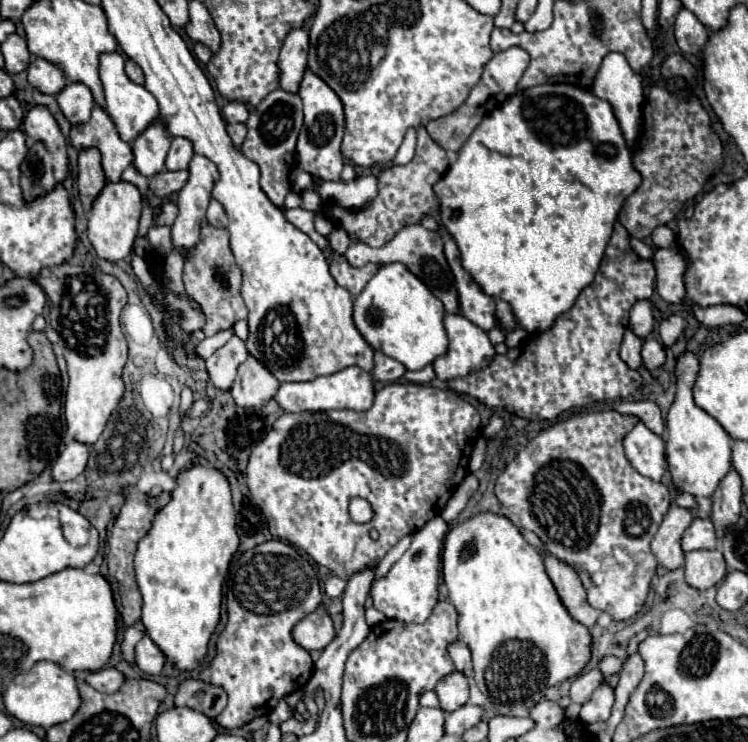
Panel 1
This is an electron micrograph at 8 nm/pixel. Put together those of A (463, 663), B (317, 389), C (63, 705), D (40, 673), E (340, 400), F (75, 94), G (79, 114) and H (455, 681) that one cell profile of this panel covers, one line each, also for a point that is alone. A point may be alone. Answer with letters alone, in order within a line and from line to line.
A
B E
C D
F G
H

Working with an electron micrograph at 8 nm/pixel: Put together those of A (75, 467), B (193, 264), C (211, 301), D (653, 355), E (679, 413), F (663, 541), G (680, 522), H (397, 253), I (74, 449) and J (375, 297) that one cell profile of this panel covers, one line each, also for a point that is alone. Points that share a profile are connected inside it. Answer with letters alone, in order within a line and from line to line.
A I
B C
D
E
F G
H
J

